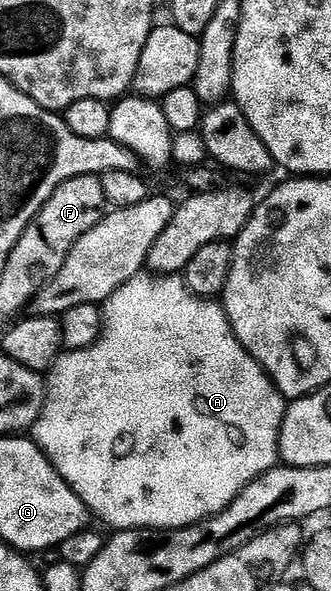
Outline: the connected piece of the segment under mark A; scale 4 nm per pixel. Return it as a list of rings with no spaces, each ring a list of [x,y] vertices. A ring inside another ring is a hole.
[[[140,272],[102,303],[103,331],[93,345],[60,353],[45,375],[47,399],[33,427],[33,441],[55,465],[55,471],[77,492],[92,515],[120,530],[176,530],[204,522],[231,503],[257,476],[280,461],[279,437],[289,402],[273,384],[263,365],[237,340],[222,301],[203,298],[188,288],[179,274]]]

